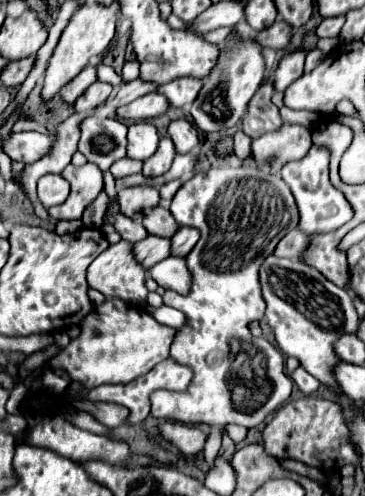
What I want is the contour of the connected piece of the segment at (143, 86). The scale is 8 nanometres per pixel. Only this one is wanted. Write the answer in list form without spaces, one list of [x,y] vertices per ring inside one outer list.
[[[140,79],[130,81],[130,83],[124,83],[122,87],[118,87],[116,95],[106,101],[106,107],[114,111],[114,109],[118,109],[118,107],[122,107],[122,105],[128,105],[128,103],[132,103],[134,99],[138,99],[138,97],[142,97],[142,95],[148,95],[148,93],[152,93],[152,91],[156,91],[156,87],[152,87],[152,83],[140,83]]]

